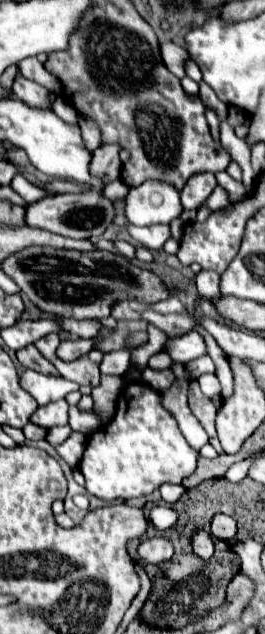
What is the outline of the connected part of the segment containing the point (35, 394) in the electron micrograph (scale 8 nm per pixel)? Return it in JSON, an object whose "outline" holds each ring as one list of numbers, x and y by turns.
{"outline":[[26,370,22,374,20,386,22,386,22,390,26,390,38,402,38,406,44,406,48,402,66,398,66,394,80,388,78,384,74,384,66,378,54,378,54,376,38,374,34,370]]}

